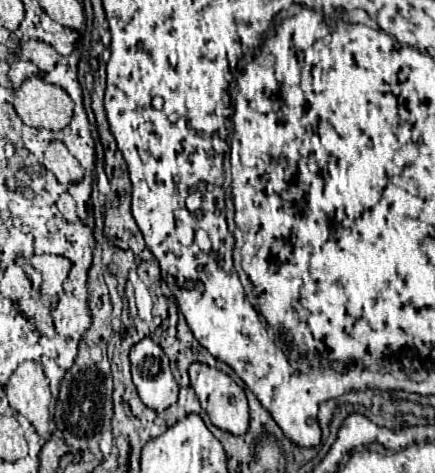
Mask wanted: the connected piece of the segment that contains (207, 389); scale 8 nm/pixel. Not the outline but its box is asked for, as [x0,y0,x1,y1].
[190,362,248,436]

